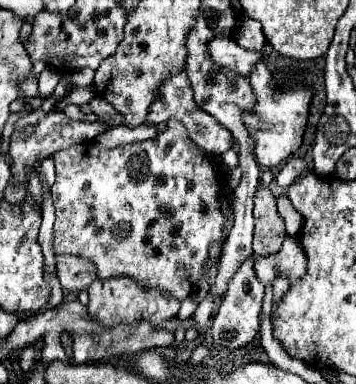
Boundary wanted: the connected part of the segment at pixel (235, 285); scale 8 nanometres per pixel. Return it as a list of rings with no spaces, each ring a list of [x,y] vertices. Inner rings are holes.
[[[246,259],[240,269],[236,271],[236,275],[230,279],[228,289],[224,293],[224,299],[218,307],[218,313],[212,321],[212,337],[216,345],[222,345],[230,351],[246,347],[248,343],[254,341],[254,337],[258,335],[260,329],[260,309],[262,309],[262,297],[264,297],[264,285],[260,285],[258,277],[254,275],[252,269],[252,259]]]

